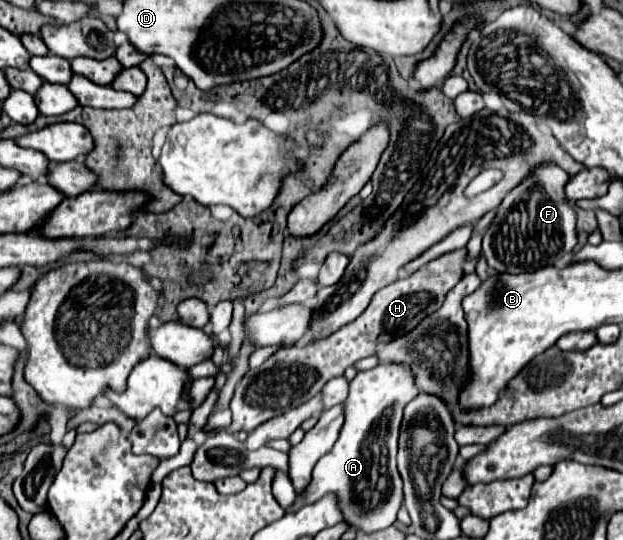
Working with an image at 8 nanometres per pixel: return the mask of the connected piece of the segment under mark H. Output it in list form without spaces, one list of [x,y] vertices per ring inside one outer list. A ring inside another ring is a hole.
[[[466,248],[442,254],[440,258],[416,270],[412,276],[396,280],[390,286],[378,290],[364,314],[358,320],[342,326],[338,332],[322,340],[310,342],[306,346],[284,348],[270,360],[266,360],[260,368],[248,370],[246,378],[242,378],[230,402],[232,426],[228,428],[228,432],[252,432],[266,420],[280,416],[292,408],[298,408],[300,404],[314,398],[330,378],[342,376],[344,370],[356,360],[376,354],[378,346],[386,346],[386,342],[392,342],[414,330],[426,318],[426,314],[432,314],[442,306],[446,294],[460,282],[466,258]]]

